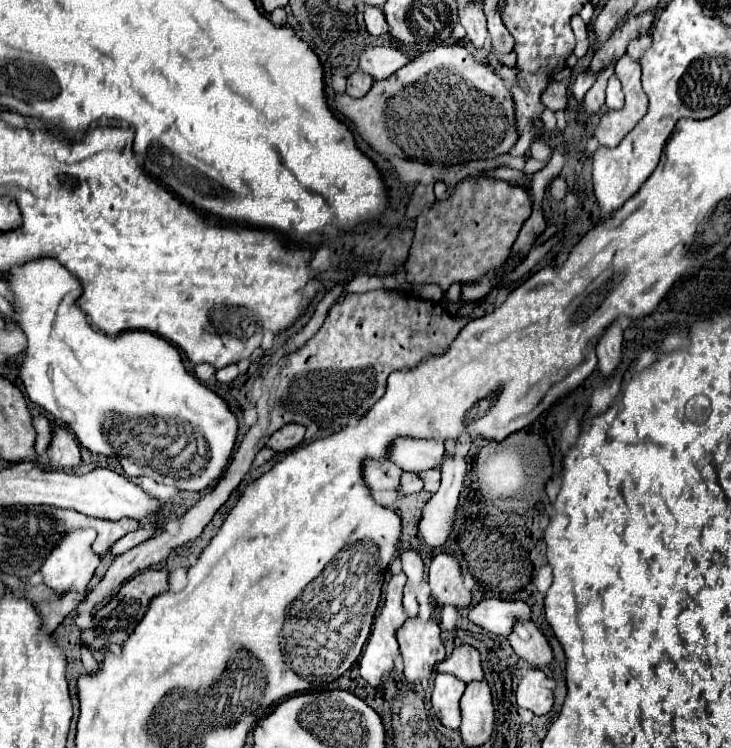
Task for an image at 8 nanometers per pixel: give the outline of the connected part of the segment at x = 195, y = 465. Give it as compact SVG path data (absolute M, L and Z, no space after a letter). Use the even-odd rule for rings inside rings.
M43 257L13 267L3 275L3 281L7 281L9 289L13 291L13 321L27 337L27 349L21 359L19 377L25 385L27 397L35 405L45 409L55 419L63 421L83 449L109 457L111 443L115 457L121 461L127 477L145 475L185 491L205 491L209 485L219 481L235 447L237 419L221 397L203 387L185 371L181 355L171 343L147 331L125 331L114 338L103 333L95 333L87 323L85 313L77 307L77 299L81 297L79 279L73 273L69 273L57 259ZM163 417L181 419L193 425L193 439L189 439L189 435L185 433L183 423L163 421Z

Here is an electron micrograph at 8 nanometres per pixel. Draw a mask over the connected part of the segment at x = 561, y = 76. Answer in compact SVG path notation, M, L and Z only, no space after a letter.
M565 67L563 71L555 73L549 81L549 87L543 91L541 101L551 111L567 109L567 89L571 85L571 69Z

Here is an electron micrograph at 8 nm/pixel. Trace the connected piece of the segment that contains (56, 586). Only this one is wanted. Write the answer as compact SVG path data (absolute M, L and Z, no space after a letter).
M75 529L65 533L65 537L61 539L61 543L57 543L53 547L53 551L49 553L49 557L45 559L45 563L41 565L41 575L43 575L43 583L47 587L51 587L53 591L57 591L59 595L65 591L85 591L87 583L91 581L97 565L99 565L99 555L93 553L91 545L95 541L97 533L93 529Z

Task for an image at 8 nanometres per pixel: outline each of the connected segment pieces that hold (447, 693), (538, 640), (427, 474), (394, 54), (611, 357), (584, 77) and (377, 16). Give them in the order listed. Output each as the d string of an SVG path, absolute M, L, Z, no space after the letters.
M437 675L435 677L435 687L431 695L431 705L447 729L457 729L461 723L459 717L459 699L465 691L465 683L459 681L453 675Z
M517 621L507 641L513 651L533 667L543 667L553 661L553 651L533 621Z
M427 469L427 471L419 471L417 473L421 479L423 479L423 483L425 483L425 491L433 491L433 489L437 489L439 487L439 469Z
M367 47L359 59L359 71L371 75L373 79L387 79L391 73L401 69L407 63L407 55L403 55L395 47Z
M613 321L613 325L609 325L609 329L605 329L601 339L597 341L599 369L605 377L609 377L621 361L621 341L623 341L623 331L619 321Z
M581 73L581 75L575 79L575 83L573 83L573 97L575 97L577 101L583 101L585 93L591 89L591 85L595 83L595 79L597 79L597 73Z
M365 7L363 17L365 17L367 33L371 33L373 37L379 37L379 35L387 33L387 21L385 21L385 15L383 15L381 7Z

